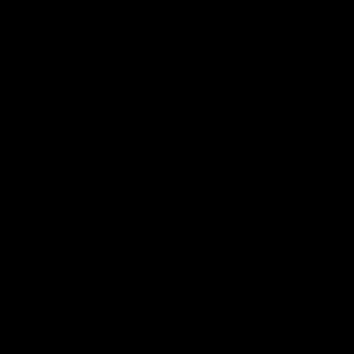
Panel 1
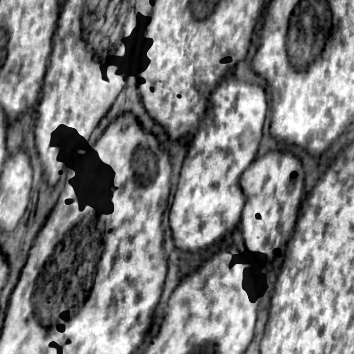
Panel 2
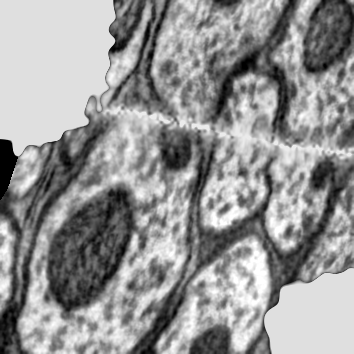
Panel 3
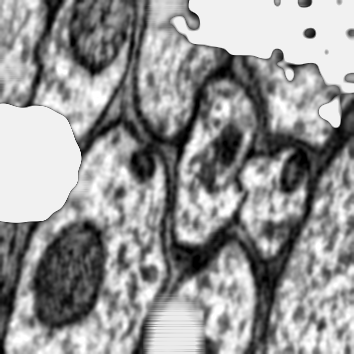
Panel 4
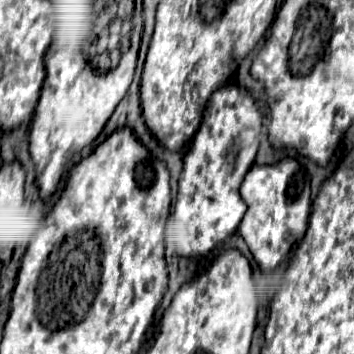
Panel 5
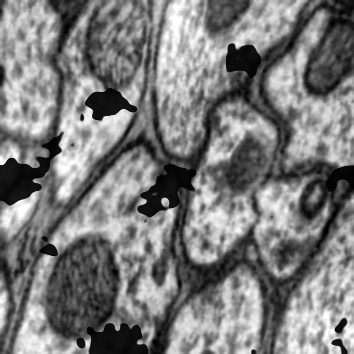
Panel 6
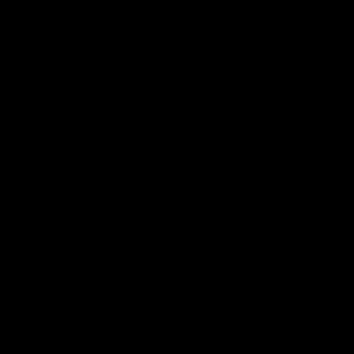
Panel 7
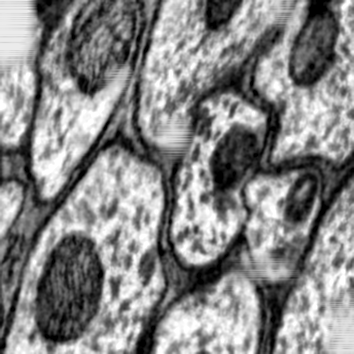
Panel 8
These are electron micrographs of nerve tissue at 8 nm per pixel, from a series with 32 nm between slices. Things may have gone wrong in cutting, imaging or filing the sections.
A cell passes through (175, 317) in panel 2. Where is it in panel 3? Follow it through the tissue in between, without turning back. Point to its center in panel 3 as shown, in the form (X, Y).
(229, 298)

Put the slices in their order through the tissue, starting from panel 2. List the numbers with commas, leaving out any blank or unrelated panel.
2, 3, 5, 4, 6, 8

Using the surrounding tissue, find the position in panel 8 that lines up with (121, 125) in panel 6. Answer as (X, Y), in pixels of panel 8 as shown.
(97, 123)

